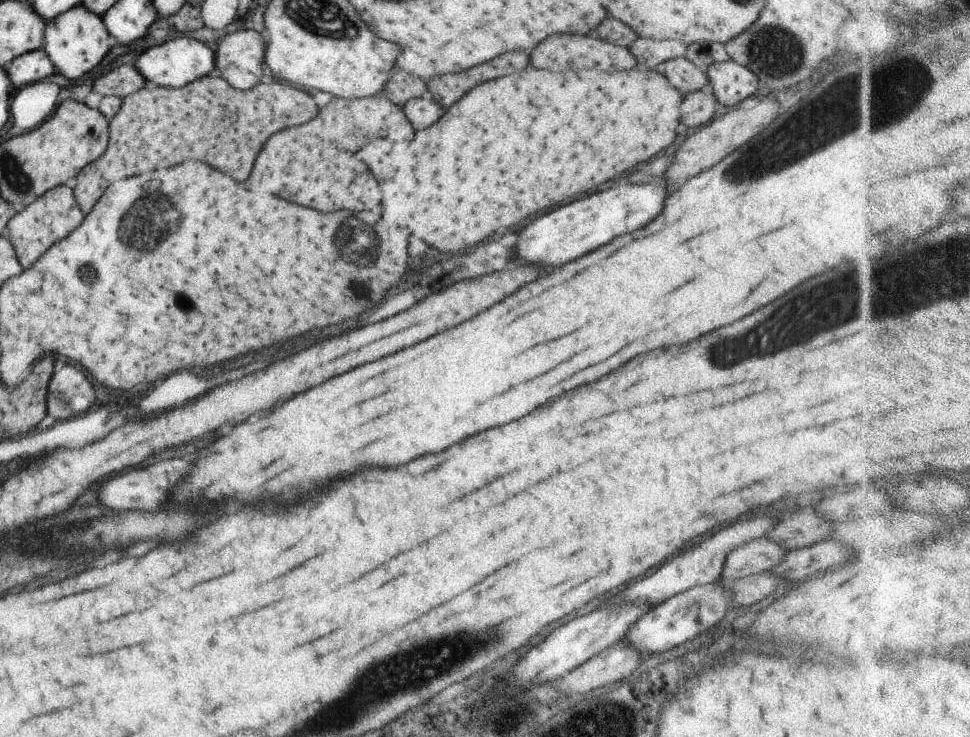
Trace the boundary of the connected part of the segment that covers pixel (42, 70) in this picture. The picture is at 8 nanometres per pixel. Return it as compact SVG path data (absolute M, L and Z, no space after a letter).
M44 49L21 54L6 67L6 70L15 90L56 73L55 66Z

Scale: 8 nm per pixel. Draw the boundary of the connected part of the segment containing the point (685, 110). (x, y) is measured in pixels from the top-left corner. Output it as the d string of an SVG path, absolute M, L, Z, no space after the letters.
M709 86L688 93L684 96L684 104L681 104L682 124L692 127L708 124L716 112L717 102L718 100Z

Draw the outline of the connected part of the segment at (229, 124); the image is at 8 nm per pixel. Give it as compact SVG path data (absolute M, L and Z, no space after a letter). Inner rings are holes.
M216 74L206 75L180 90L146 84L142 90L124 97L120 112L109 122L106 152L87 164L77 176L73 195L85 216L116 180L184 164L184 160L204 160L212 164L216 172L226 172L234 180L246 180L252 172L254 158L264 146L262 140L268 140L274 132L284 128L304 124L318 114L312 96L292 84L281 84L276 79L269 85L260 82L244 92L234 90L227 80Z

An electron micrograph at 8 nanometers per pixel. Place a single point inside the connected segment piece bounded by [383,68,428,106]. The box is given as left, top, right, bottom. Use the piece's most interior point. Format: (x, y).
(400, 87)

